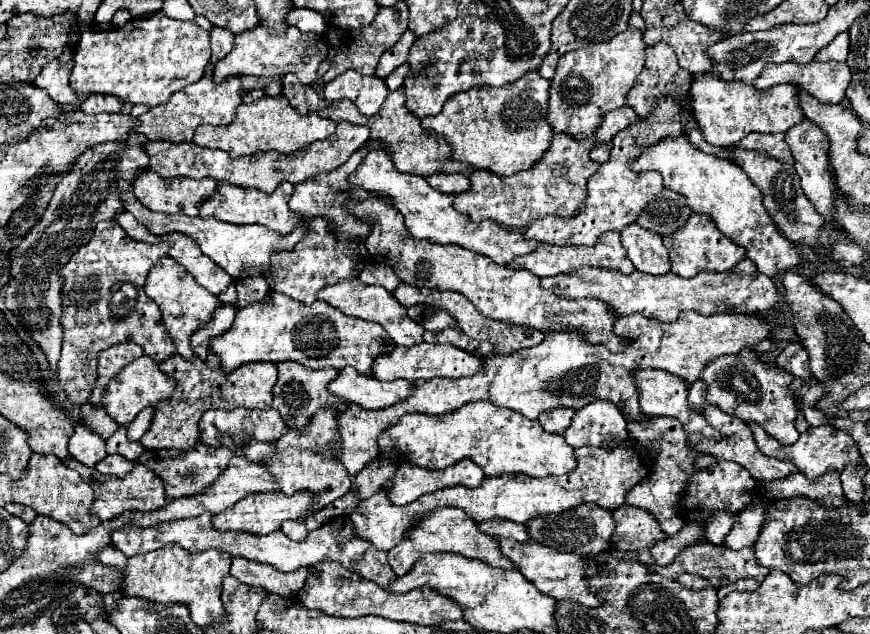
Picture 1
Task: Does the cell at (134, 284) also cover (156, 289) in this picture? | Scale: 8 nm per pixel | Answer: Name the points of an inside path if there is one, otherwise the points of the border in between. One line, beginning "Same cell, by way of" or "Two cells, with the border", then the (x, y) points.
Two cells, with the border (168, 256), (158, 260), (155, 267), (151, 269), (145, 283), (145, 291), (161, 309), (163, 323), (167, 328), (167, 333), (173, 340), (175, 351)

